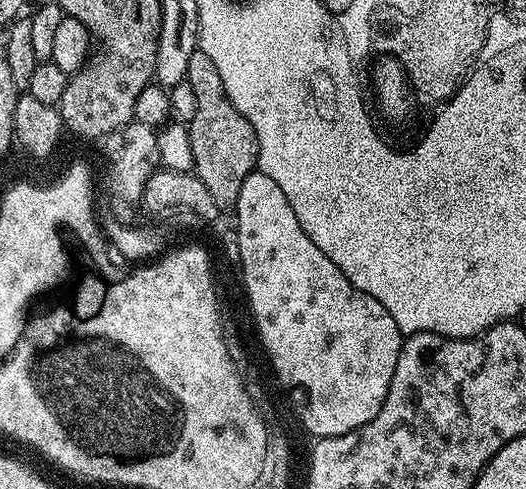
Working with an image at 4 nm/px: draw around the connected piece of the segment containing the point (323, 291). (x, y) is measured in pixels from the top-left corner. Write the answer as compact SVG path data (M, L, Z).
M253 170L246 178L246 182L242 182L242 191L238 193L234 215L236 215L234 229L242 265L242 280L244 276L244 292L248 295L248 304L252 307L253 318L256 319L256 332L260 335L265 350L268 351L268 360L272 363L277 378L292 388L301 388L308 395L308 405L305 406L304 413L300 416L305 430L312 435L312 438L323 438L350 434L350 430L358 430L362 426L366 426L366 422L370 422L370 418L374 418L374 414L378 414L378 410L382 410L382 402L386 402L386 394L390 394L390 382L394 379L394 366L398 366L398 354L402 343L398 322L394 322L394 318L390 318L386 306L382 306L382 302L378 302L378 298L370 298L370 294L358 290L358 286L354 286L350 282L350 278L346 278L346 274L342 274L342 270L338 270L338 266L334 266L334 262L330 262L330 258L326 258L326 254L322 254L322 250L318 250L318 246L314 246L314 242L310 242L306 230L302 230L302 225L298 223L298 218L290 207L290 202L286 202L286 194L282 194L278 182L266 178L264 172Z

